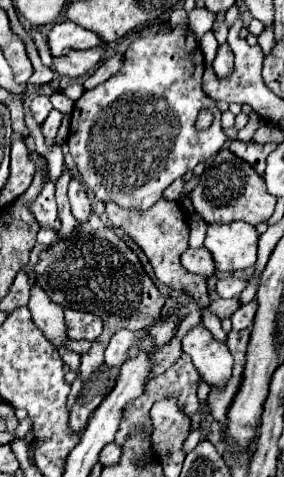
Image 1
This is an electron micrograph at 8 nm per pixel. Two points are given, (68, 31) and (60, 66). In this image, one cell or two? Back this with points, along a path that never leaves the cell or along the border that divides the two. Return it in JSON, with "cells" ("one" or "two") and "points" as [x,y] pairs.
{"cells":"two","points":[[53,57],[63,56],[64,54],[70,52],[70,50],[89,50],[90,48],[97,48],[101,45],[104,45]]}

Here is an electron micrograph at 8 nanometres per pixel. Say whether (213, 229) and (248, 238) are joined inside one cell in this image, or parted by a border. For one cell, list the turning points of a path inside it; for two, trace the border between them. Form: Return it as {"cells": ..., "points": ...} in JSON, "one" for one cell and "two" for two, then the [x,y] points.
{"cells":"one","points":[[230,237]]}

